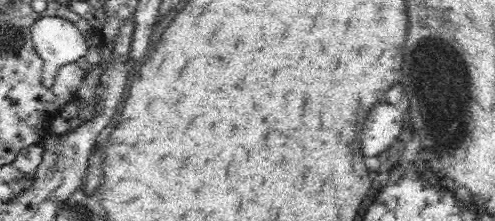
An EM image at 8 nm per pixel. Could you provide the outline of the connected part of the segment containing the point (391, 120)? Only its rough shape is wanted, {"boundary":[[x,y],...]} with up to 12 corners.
{"boundary":[[377,104],[361,132],[365,156],[396,142],[399,105]]}

